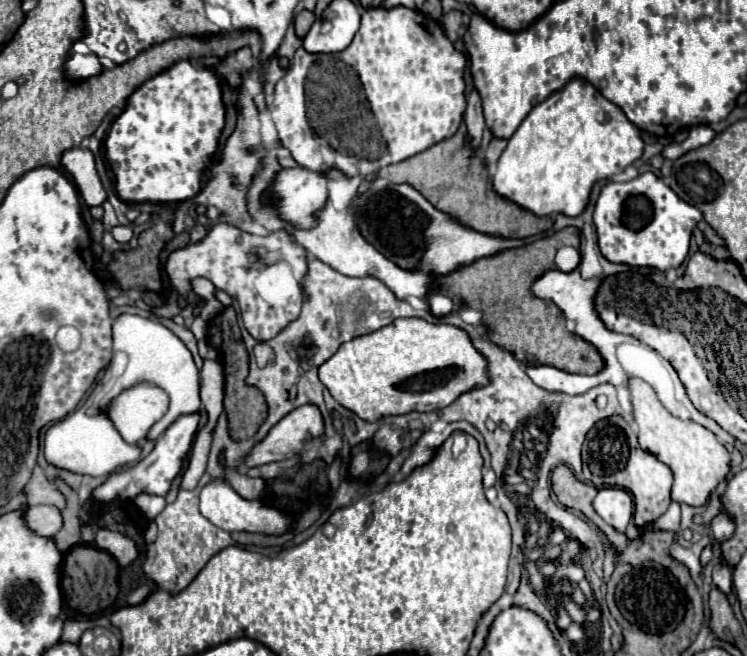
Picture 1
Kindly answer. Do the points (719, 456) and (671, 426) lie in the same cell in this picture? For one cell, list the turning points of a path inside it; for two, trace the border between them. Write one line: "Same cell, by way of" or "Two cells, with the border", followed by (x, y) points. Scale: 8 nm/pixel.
Same cell, by way of (715, 458)

